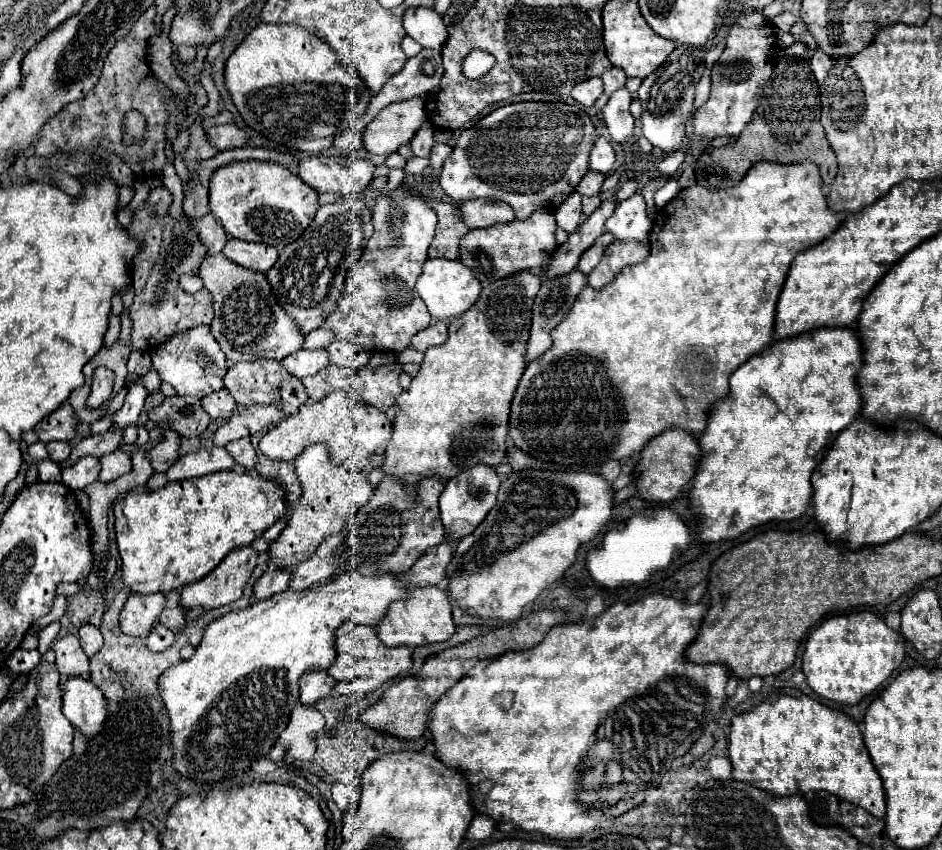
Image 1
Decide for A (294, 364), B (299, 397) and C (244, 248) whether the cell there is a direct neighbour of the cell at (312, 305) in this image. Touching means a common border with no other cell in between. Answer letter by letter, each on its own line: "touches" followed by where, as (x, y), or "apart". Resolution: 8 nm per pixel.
A: apart
B: apart
C: touches (273, 265)

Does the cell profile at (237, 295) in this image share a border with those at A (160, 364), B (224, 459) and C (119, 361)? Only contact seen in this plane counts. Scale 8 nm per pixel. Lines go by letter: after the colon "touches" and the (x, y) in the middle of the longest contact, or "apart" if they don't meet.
A: touches (218, 344)
B: apart
C: touches (212, 305)

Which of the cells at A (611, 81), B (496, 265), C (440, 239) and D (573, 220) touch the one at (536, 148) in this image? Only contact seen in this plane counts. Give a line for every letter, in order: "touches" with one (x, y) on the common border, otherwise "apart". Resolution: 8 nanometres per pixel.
A: apart
B: touches (535, 212)
C: touches (452, 201)
D: touches (565, 200)

